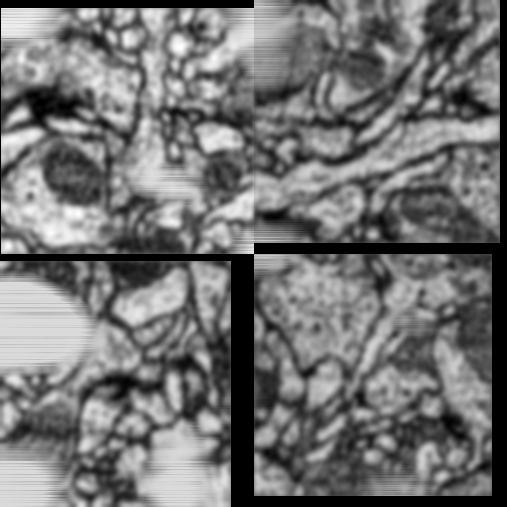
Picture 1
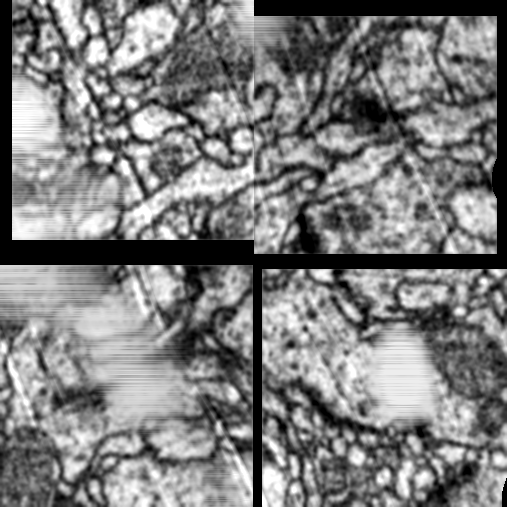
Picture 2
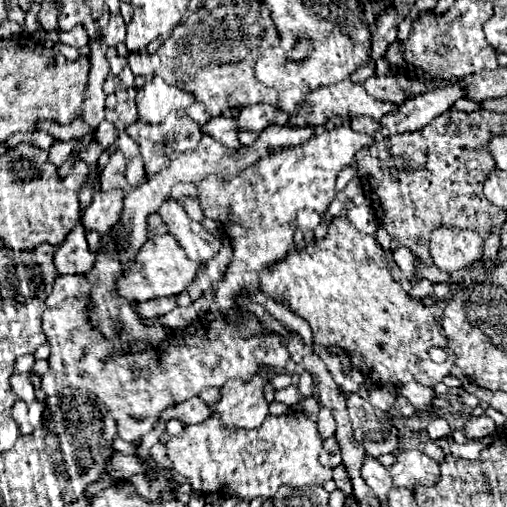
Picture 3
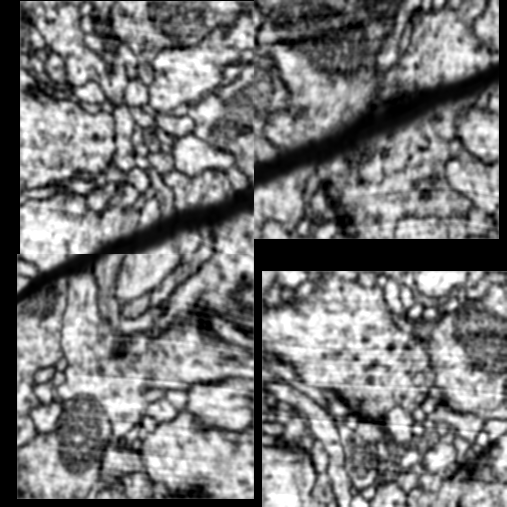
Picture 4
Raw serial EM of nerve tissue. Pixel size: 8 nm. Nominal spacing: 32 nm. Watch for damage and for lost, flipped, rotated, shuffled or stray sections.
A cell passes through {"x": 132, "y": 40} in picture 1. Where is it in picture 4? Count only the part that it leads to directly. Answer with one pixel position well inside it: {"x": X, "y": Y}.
{"x": 91, "y": 94}

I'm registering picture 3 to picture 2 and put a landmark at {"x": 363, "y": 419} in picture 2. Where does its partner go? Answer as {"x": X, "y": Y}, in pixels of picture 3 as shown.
{"x": 407, "y": 376}

